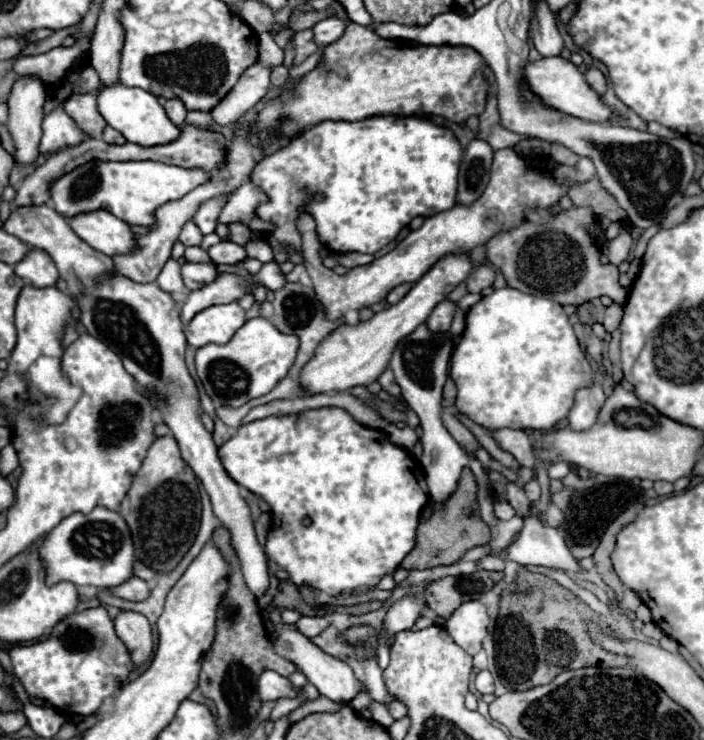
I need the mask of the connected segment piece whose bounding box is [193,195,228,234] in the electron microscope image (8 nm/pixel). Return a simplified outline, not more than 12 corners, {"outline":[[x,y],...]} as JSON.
{"outline":[[228,195],[201,204],[193,222],[203,234],[215,232],[219,208]]}

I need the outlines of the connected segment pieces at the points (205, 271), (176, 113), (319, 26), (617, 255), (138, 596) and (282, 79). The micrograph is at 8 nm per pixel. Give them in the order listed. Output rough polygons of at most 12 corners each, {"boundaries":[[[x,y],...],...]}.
{"boundaries":[[[185,262],[185,286],[201,288],[217,276],[215,264]],[[167,100],[163,108],[175,126],[183,126],[187,110],[181,100]],[[325,18],[313,26],[313,42],[327,46],[343,34],[343,20]],[[623,230],[609,246],[609,262],[621,264],[631,252],[631,232]],[[141,578],[127,582],[109,590],[111,594],[139,602],[149,596],[147,582]],[[285,66],[271,68],[271,84],[283,86],[289,78]]]}

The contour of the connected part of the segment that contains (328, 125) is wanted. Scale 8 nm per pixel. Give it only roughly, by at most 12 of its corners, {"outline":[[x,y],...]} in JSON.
{"outline":[[423,118],[325,120],[263,158],[275,262],[315,218],[375,254],[455,206],[461,146]]}

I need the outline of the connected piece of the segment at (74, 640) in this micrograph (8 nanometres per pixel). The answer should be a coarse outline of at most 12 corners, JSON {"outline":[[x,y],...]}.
{"outline":[[103,606],[9,656],[27,694],[95,714],[133,670]]}

